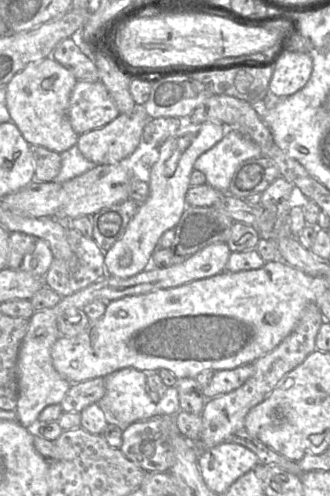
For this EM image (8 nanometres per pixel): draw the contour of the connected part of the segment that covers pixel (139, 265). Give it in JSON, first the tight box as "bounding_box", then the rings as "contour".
{"bounding_box":[104,117,227,278],"contour":[[[189,117],[186,120],[159,146],[159,158],[151,167],[147,200],[139,205],[123,236],[105,252],[104,265],[111,277],[129,278],[150,267],[152,254],[158,249],[160,238],[164,232],[176,227],[187,206],[186,194],[191,186],[195,161],[227,133],[227,125],[222,123],[193,124]]]}

